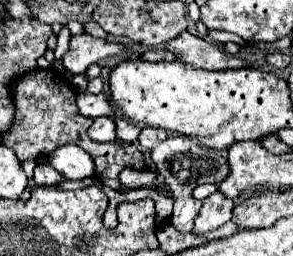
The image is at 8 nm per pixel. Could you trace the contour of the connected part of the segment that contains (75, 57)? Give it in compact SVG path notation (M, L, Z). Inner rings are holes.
M78 35L70 39L70 49L64 55L62 63L72 75L84 73L92 63L98 63L104 57L114 57L114 55L130 55L136 57L132 49L128 49L124 43L114 43L106 39L98 39L92 35Z

